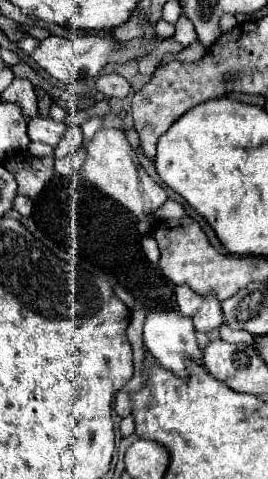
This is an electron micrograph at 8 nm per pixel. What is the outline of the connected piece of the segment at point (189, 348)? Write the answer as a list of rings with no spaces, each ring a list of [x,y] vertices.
[[[165,309],[147,311],[143,341],[145,341],[145,347],[151,351],[151,355],[159,361],[159,365],[173,371],[183,381],[189,379],[189,371],[187,371],[187,365],[185,365],[187,359],[195,361],[199,365],[203,363],[203,353],[197,347],[193,323],[189,321],[189,317],[181,317],[181,313],[177,313],[177,311],[165,311]]]

